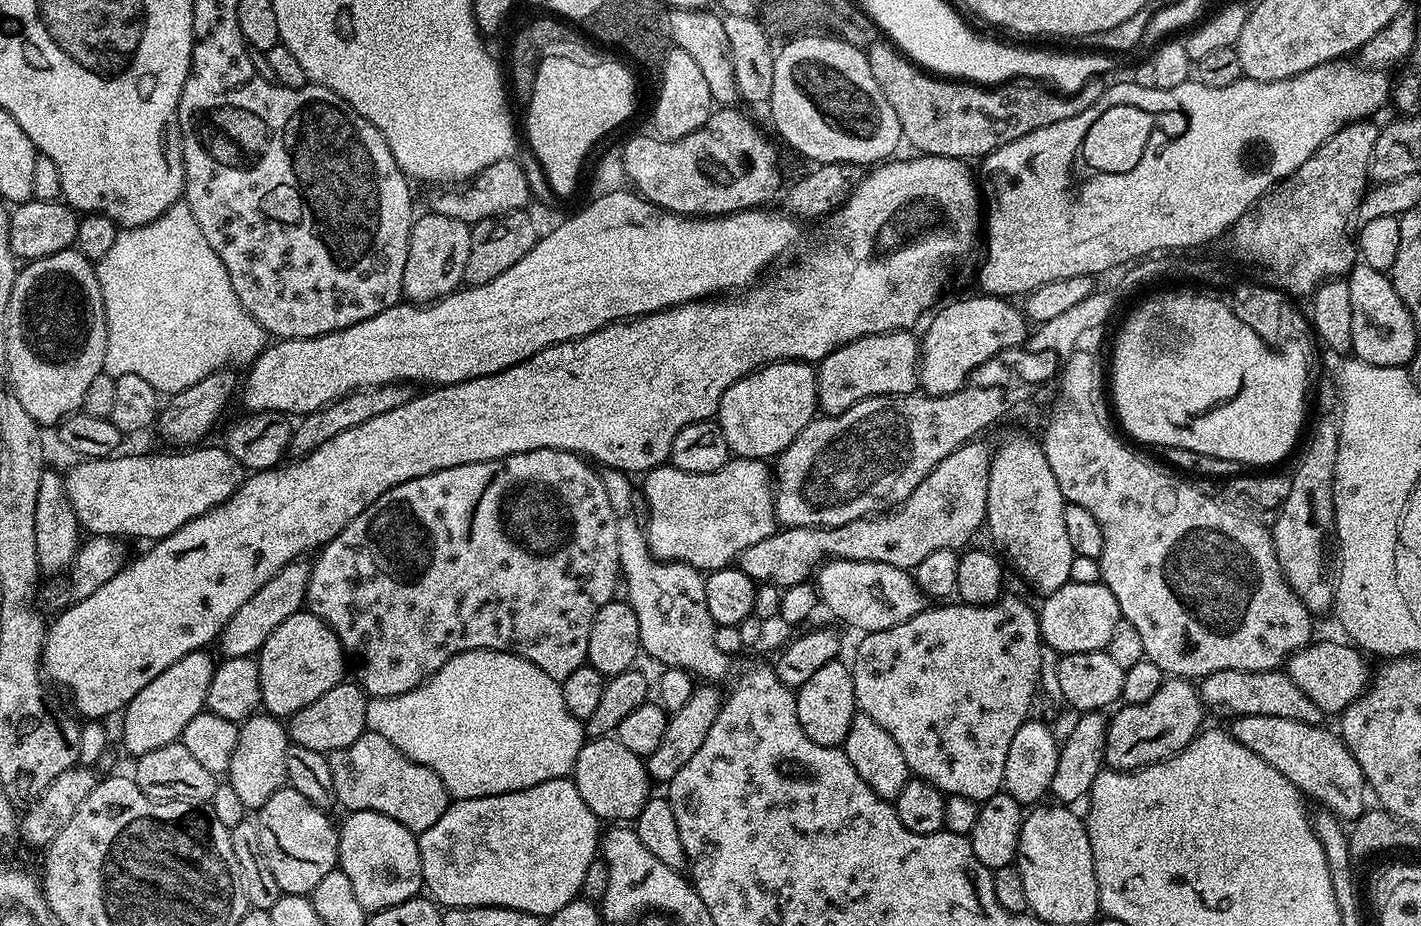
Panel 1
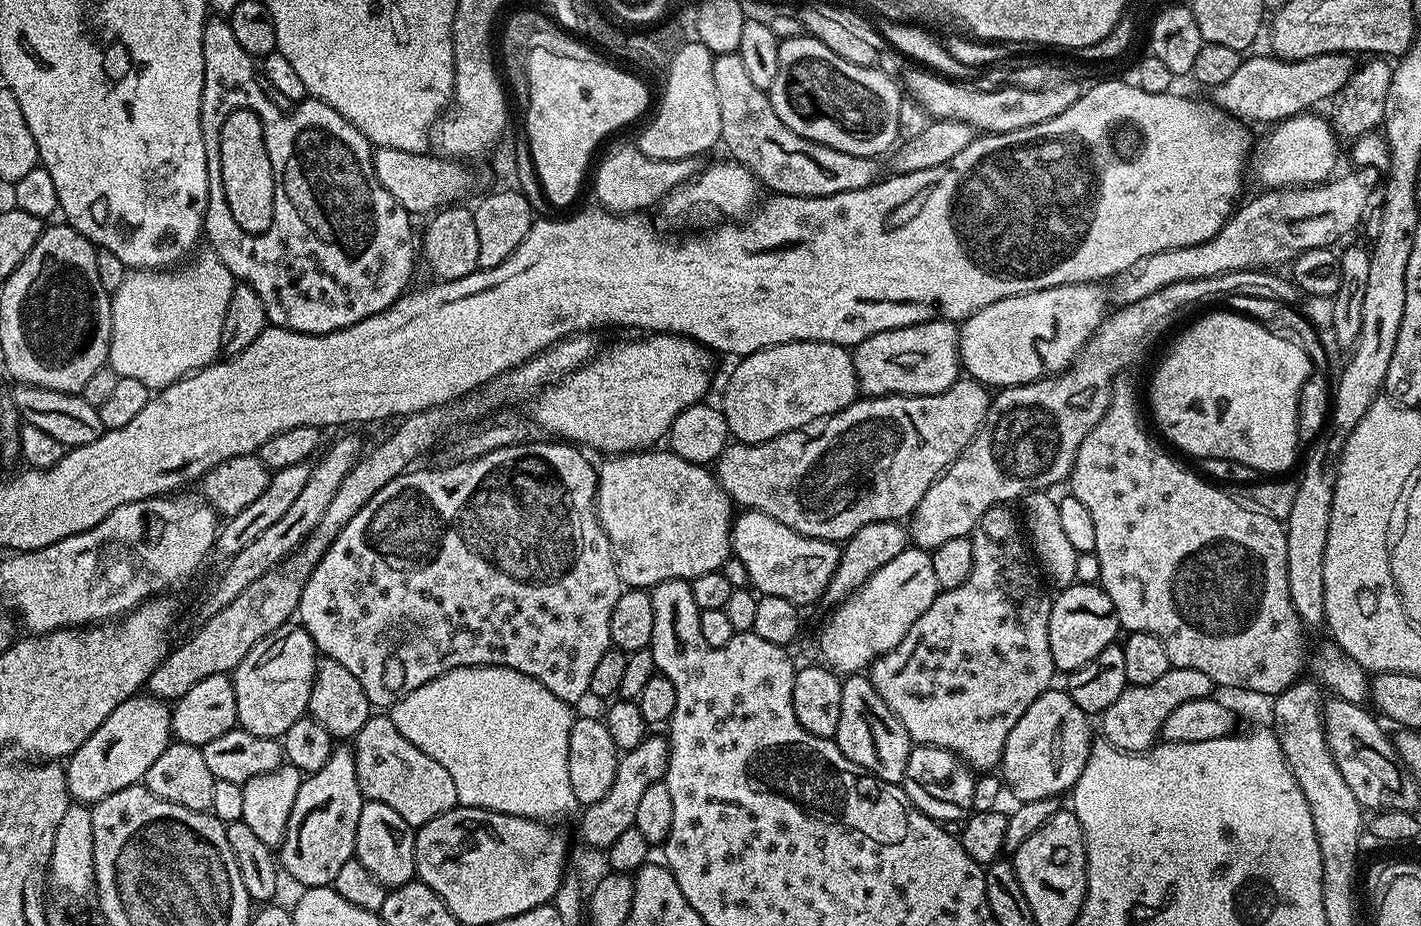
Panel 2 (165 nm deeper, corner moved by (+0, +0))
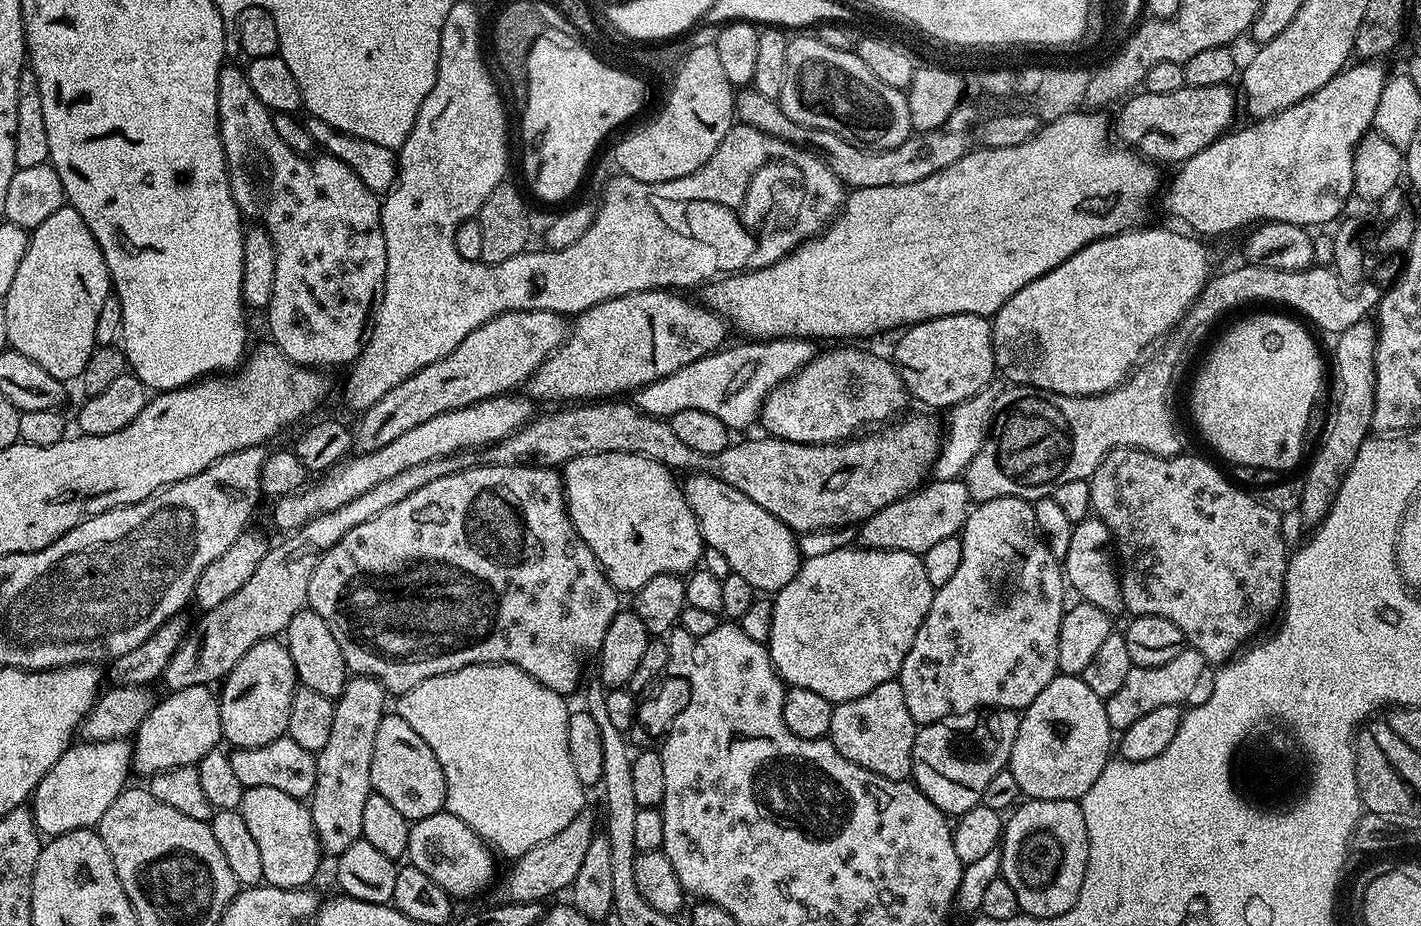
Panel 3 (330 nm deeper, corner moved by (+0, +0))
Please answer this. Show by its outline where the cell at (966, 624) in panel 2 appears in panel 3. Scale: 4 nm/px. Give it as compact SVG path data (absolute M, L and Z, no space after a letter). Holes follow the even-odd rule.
M1003 496L977 503L968 513L968 521L964 523L962 535L962 562L958 562L958 571L950 577L946 586L935 589L930 602L930 610L918 626L918 634L914 638L914 646L906 654L900 667L899 682L902 694L906 698L906 710L910 710L912 719L917 725L933 724L947 716L954 716L958 712L974 712L977 710L995 710L997 708L1010 708L1023 710L1050 686L1050 682L1058 674L1058 634L1062 626L1062 618L1066 611L1064 604L1064 588L1066 592L1066 576L1062 571L1061 561L1050 554L1047 544L1044 543L1036 527L1036 510L1029 501L1017 496Z

